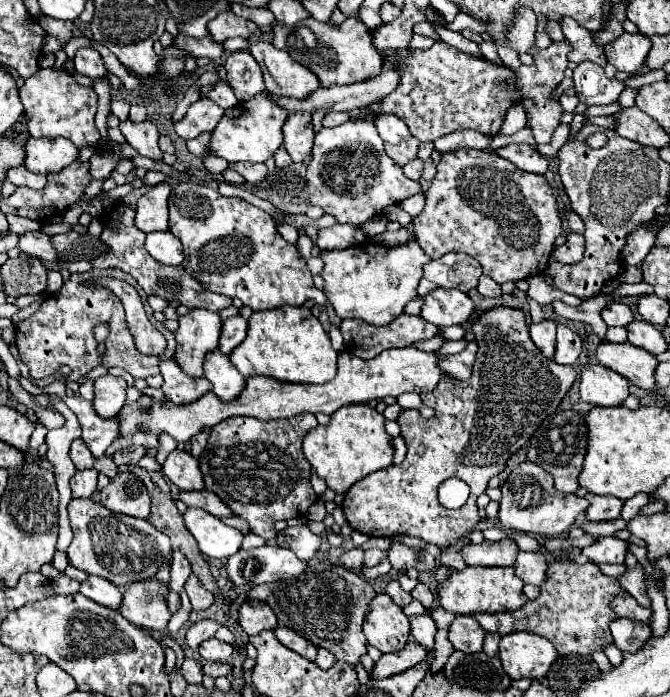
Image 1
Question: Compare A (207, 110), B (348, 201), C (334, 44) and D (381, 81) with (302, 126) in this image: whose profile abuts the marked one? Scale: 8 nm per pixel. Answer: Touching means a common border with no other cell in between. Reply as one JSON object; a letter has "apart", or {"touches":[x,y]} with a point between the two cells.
{"A":"apart","B":{"touches":[312,146]},"C":"apart","D":{"touches":[300,111]}}

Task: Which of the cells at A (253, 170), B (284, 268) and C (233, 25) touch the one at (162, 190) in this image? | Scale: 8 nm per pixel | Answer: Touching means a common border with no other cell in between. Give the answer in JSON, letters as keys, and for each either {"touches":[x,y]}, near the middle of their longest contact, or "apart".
{"A":"apart","B":{"touches":[168,207]},"C":"apart"}

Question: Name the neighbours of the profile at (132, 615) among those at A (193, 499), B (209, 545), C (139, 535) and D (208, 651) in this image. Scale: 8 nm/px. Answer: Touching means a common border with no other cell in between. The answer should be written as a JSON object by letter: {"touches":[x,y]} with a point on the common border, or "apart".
{"A":"apart","B":"apart","C":{"touches":[139,580]},"D":"apart"}

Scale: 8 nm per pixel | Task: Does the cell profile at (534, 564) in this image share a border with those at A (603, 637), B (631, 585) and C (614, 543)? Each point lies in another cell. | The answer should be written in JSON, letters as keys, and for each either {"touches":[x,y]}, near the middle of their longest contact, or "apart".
{"A":{"touches":[545,575]},"B":"apart","C":"apart"}

